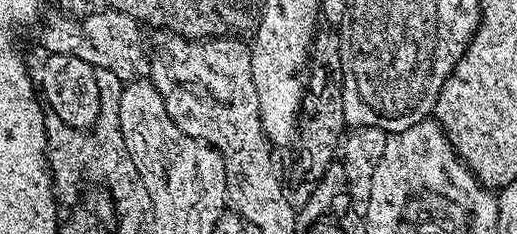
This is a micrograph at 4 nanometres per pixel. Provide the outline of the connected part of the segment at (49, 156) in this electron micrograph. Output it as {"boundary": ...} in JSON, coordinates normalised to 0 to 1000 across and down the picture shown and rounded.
{"boundary":[[[193,479],[178,547],[162,568],[149,547],[132,543],[106,487],[91,483],[87,598],[89,701],[97,726],[99,803],[104,855],[118,885],[139,889],[153,868],[147,791],[162,756],[182,769],[191,748],[217,821],[215,842],[219,850],[232,842],[234,812],[240,808],[251,829],[277,816],[269,731],[263,726],[261,697],[255,692],[255,645],[250,620],[240,607],[238,560],[232,556],[232,487],[203,496]]]}

